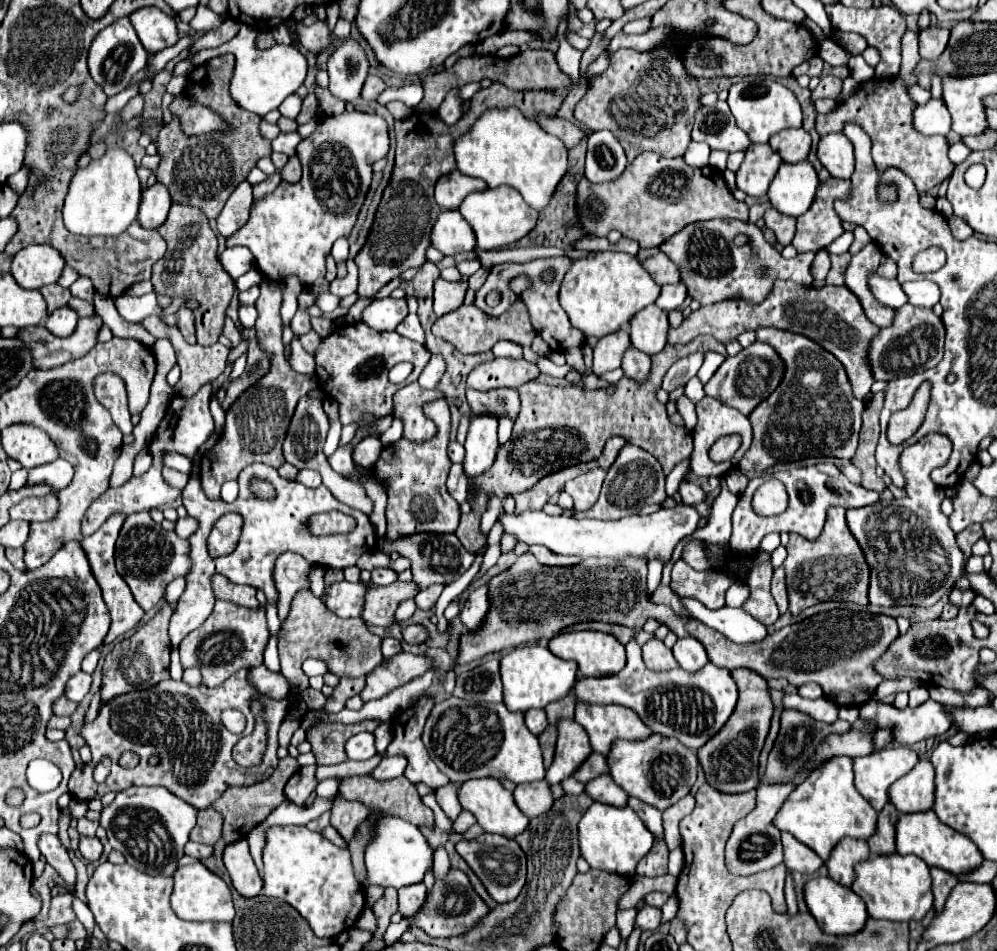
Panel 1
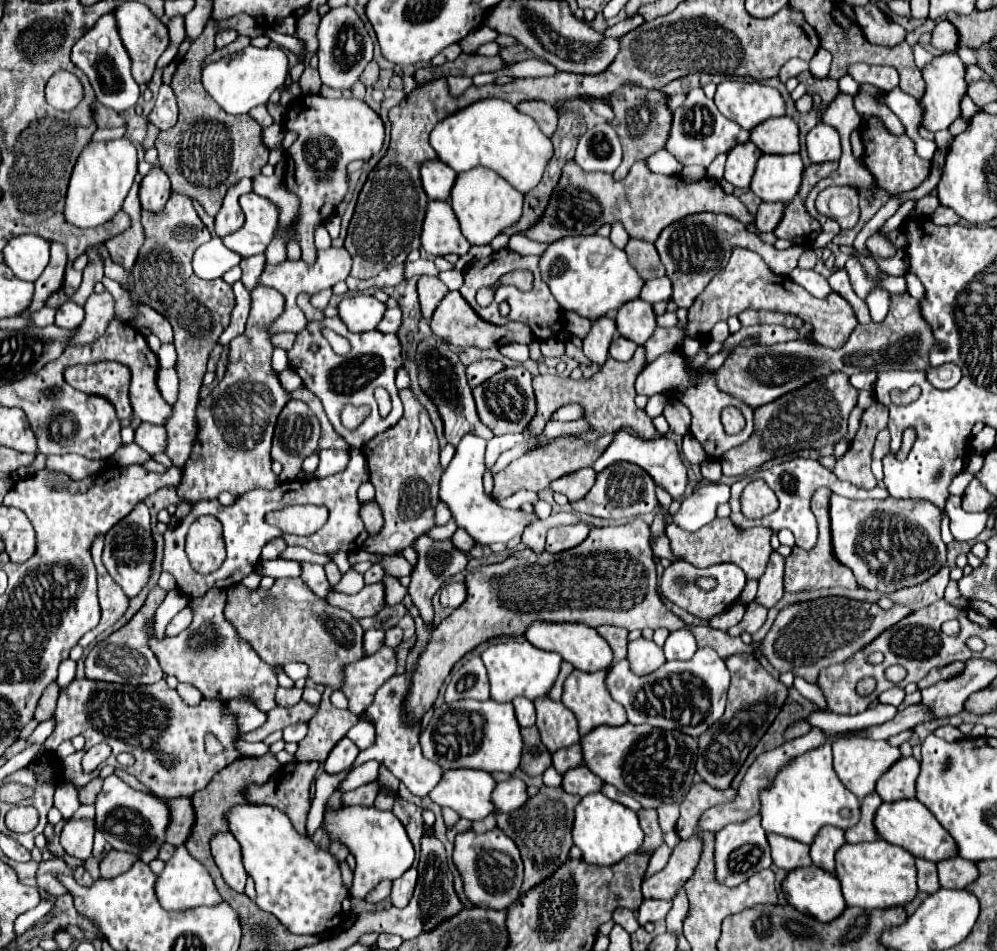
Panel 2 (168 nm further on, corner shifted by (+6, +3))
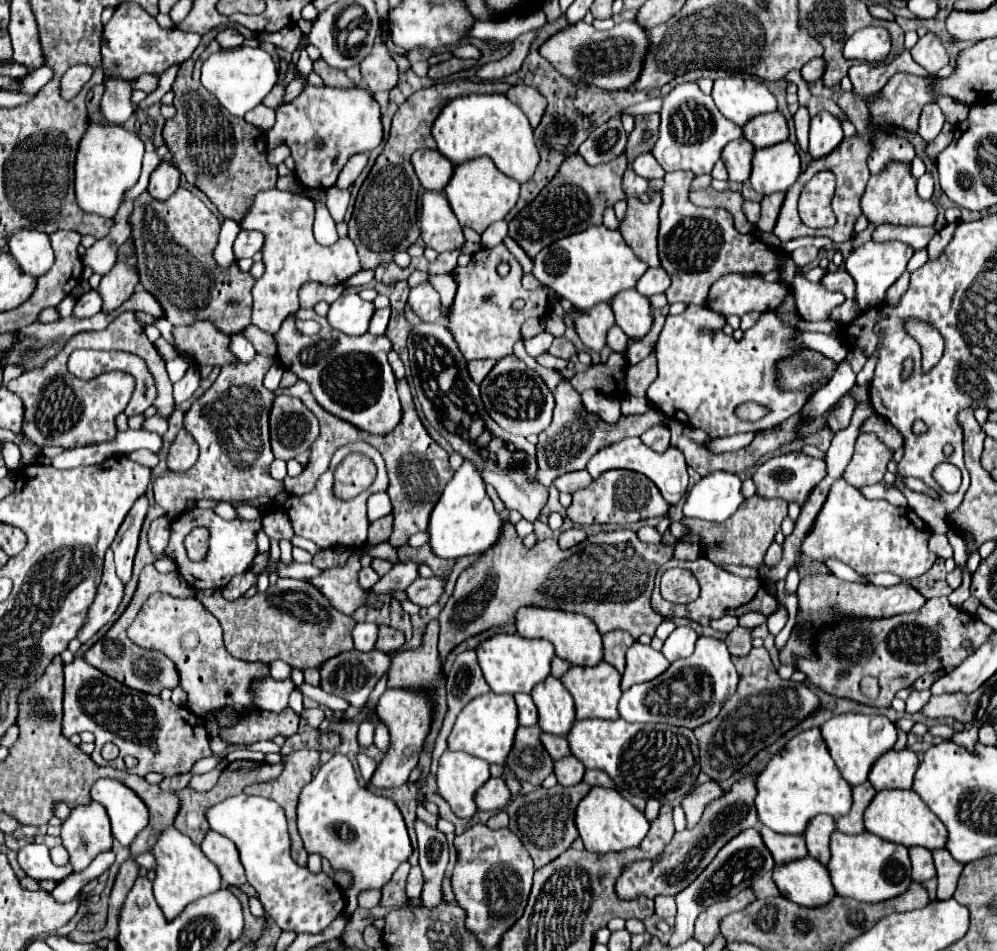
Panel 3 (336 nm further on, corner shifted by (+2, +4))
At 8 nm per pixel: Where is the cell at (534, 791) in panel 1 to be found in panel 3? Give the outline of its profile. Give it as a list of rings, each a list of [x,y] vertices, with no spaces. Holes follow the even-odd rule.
[[[490,779],[482,789],[478,789],[476,805],[480,811],[498,811],[508,805],[510,797],[512,795],[504,779]]]

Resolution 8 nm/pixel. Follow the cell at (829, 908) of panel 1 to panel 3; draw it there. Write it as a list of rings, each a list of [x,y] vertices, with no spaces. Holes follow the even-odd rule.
[[[812,857],[776,865],[774,881],[784,897],[802,907],[822,907],[836,895],[828,869]]]

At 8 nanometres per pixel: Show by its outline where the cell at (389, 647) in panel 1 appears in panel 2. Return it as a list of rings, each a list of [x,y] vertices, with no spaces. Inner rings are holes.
[[[372,628],[372,630],[364,632],[364,652],[366,654],[374,654],[382,646],[384,646],[384,630]]]

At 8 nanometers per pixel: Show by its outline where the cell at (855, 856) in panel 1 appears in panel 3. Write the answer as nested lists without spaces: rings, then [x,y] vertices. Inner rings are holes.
[[[830,815],[814,817],[804,831],[808,855],[826,865],[830,861],[830,837],[836,831],[836,821]]]

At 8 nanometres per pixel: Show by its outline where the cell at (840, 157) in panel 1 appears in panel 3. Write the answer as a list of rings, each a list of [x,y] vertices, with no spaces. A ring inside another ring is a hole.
[[[820,111],[810,121],[810,147],[808,153],[812,159],[820,159],[830,155],[842,143],[842,125],[828,111]]]

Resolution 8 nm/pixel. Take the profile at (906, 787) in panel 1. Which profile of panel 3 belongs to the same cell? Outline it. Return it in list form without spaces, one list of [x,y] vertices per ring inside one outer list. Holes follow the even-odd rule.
[[[910,749],[888,751],[874,763],[870,783],[876,791],[884,789],[912,789],[912,779],[918,769],[918,755]]]

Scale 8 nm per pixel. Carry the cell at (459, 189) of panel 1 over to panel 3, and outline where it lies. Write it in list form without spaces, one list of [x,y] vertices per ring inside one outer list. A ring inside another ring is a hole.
[[[432,149],[416,151],[412,155],[412,165],[422,187],[428,191],[444,191],[454,173],[454,163],[450,163],[440,151]]]

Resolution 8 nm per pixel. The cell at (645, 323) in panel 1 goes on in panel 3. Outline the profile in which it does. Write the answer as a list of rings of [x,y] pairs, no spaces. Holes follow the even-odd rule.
[[[636,289],[618,293],[610,305],[616,315],[616,325],[630,339],[642,339],[644,335],[648,335],[654,323],[652,307],[650,301],[642,297]]]

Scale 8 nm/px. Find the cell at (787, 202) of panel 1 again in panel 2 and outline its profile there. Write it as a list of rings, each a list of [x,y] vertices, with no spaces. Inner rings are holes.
[[[762,154],[750,190],[766,202],[788,202],[800,188],[802,170],[798,154]]]

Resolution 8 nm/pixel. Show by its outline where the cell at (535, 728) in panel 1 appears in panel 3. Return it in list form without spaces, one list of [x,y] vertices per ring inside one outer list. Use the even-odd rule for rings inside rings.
[[[518,693],[518,695],[514,695],[514,699],[516,699],[516,705],[518,705],[520,725],[536,725],[538,723],[538,711],[536,711],[532,697],[526,695],[526,693]]]

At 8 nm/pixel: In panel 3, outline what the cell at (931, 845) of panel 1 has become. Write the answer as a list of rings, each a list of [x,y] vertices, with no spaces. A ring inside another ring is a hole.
[[[894,789],[876,793],[876,797],[872,799],[872,803],[864,813],[864,825],[866,831],[886,841],[900,843],[904,847],[926,847],[934,851],[934,849],[944,849],[946,845],[946,827],[942,825],[942,821],[938,821],[938,817],[926,807],[926,803],[912,789],[910,791]]]

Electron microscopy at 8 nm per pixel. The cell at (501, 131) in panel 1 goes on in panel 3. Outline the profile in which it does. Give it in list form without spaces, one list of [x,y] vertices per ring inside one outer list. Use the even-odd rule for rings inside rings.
[[[464,95],[450,101],[434,121],[432,135],[438,151],[454,165],[486,155],[504,175],[518,183],[526,183],[538,167],[534,129],[526,121],[526,115],[504,95]]]

